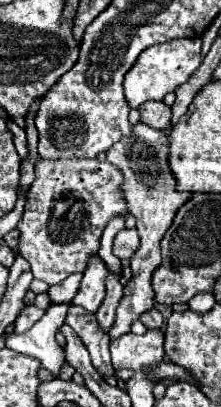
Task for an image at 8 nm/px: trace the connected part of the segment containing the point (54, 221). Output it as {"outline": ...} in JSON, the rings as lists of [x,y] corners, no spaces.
{"outline":[[[71,158],[71,160],[37,160],[35,162],[35,182],[27,192],[25,212],[17,224],[21,232],[19,252],[31,264],[31,272],[35,278],[45,280],[49,286],[63,282],[73,272],[83,272],[87,258],[97,254],[101,232],[107,226],[111,216],[127,216],[127,202],[123,200],[123,192],[119,192],[123,184],[123,174],[111,162],[99,162],[97,158]]]}

